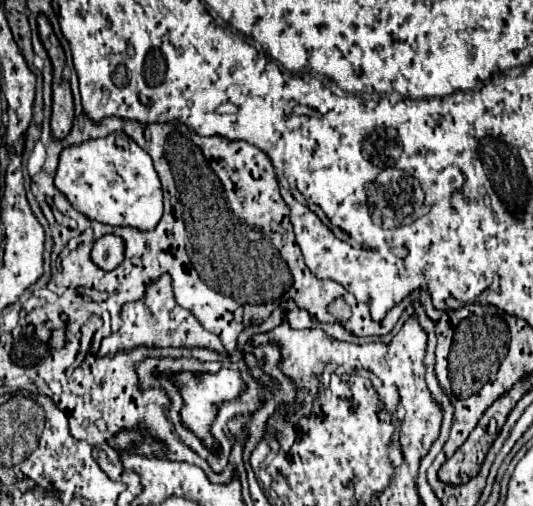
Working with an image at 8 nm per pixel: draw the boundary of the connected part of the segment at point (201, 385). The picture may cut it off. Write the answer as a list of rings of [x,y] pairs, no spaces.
[[[221,368],[217,374],[203,374],[203,376],[195,376],[195,374],[179,374],[175,376],[175,382],[179,386],[179,392],[185,400],[185,408],[181,410],[181,418],[183,418],[183,424],[193,430],[201,440],[205,440],[207,446],[215,446],[213,444],[213,438],[211,438],[211,432],[209,432],[209,426],[211,422],[215,420],[215,410],[221,402],[225,400],[233,400],[241,394],[241,388],[243,388],[243,380],[241,380],[241,374],[237,370],[229,370],[229,368]]]

